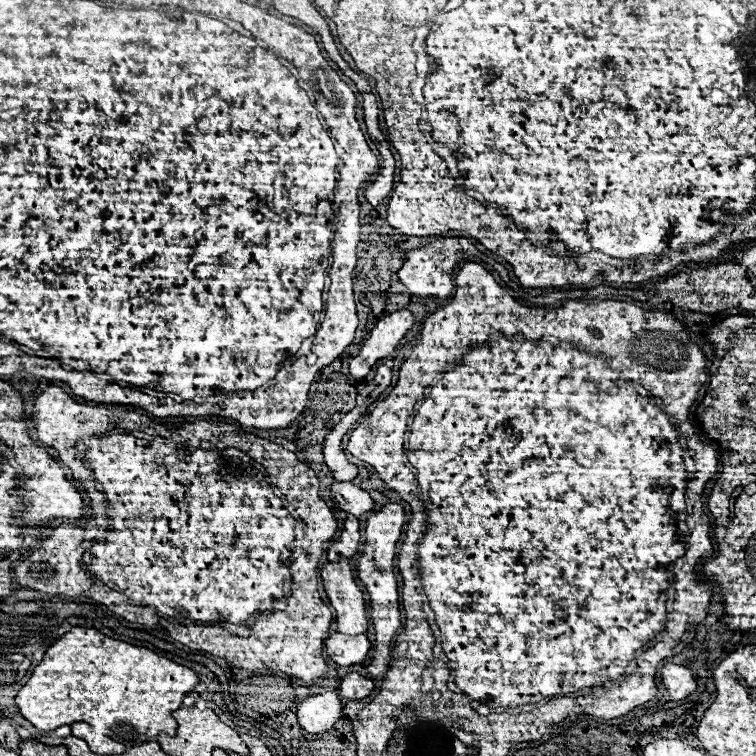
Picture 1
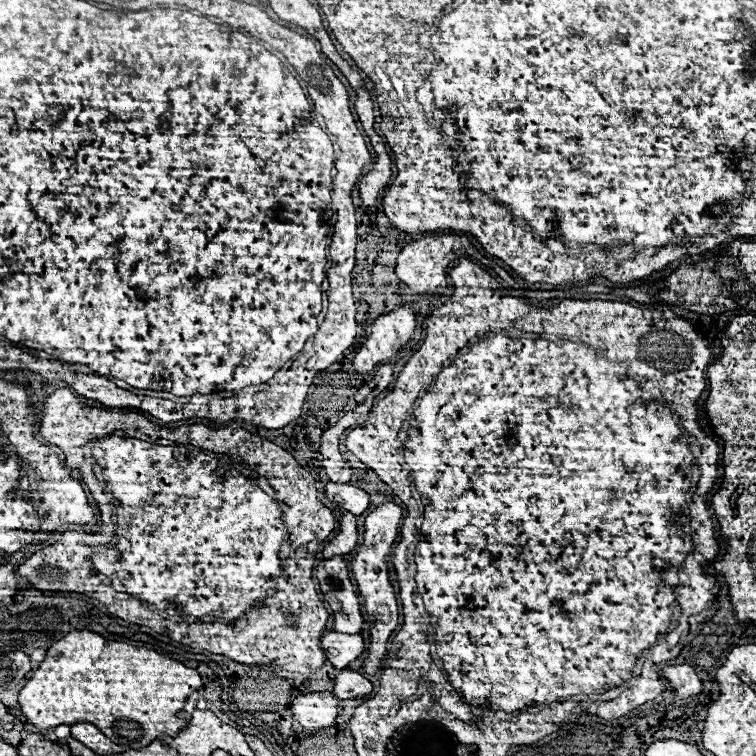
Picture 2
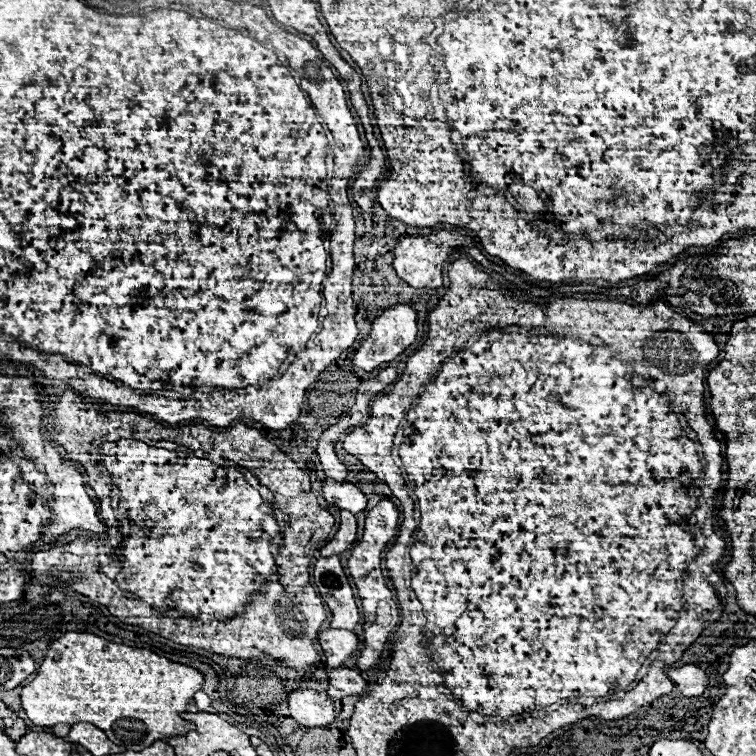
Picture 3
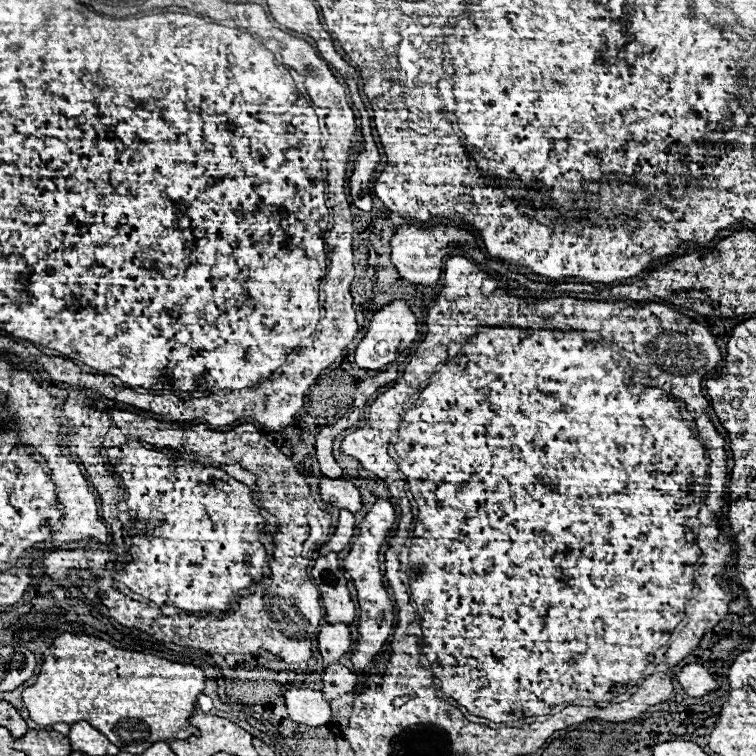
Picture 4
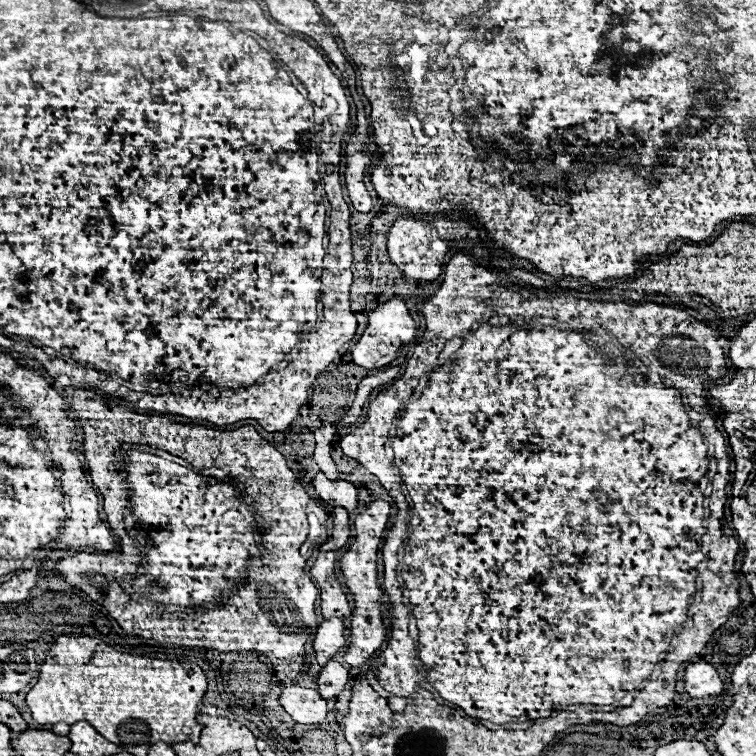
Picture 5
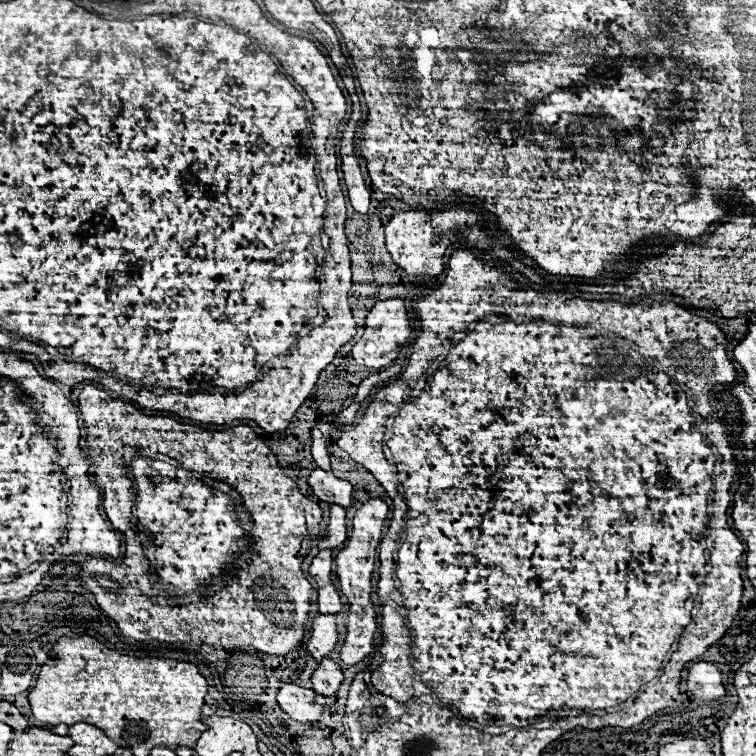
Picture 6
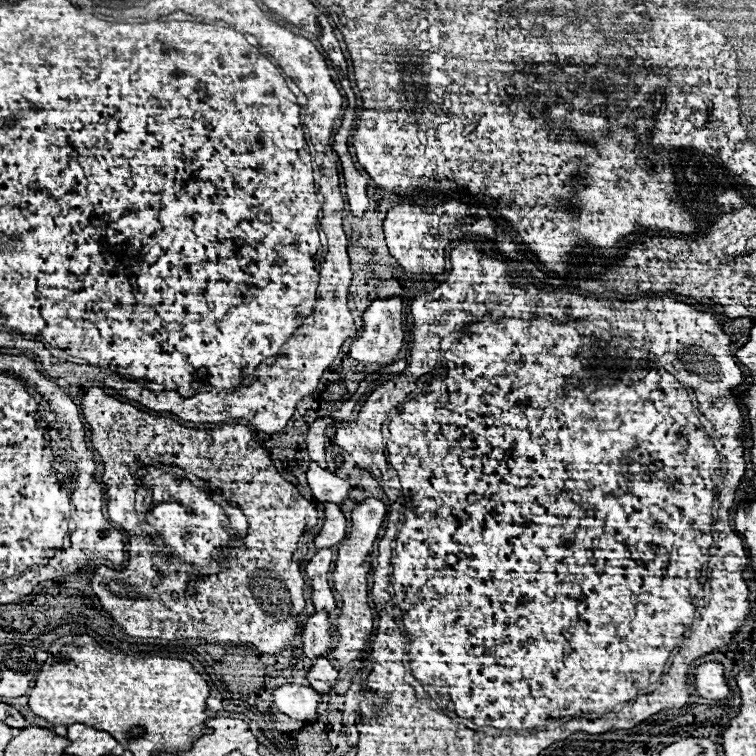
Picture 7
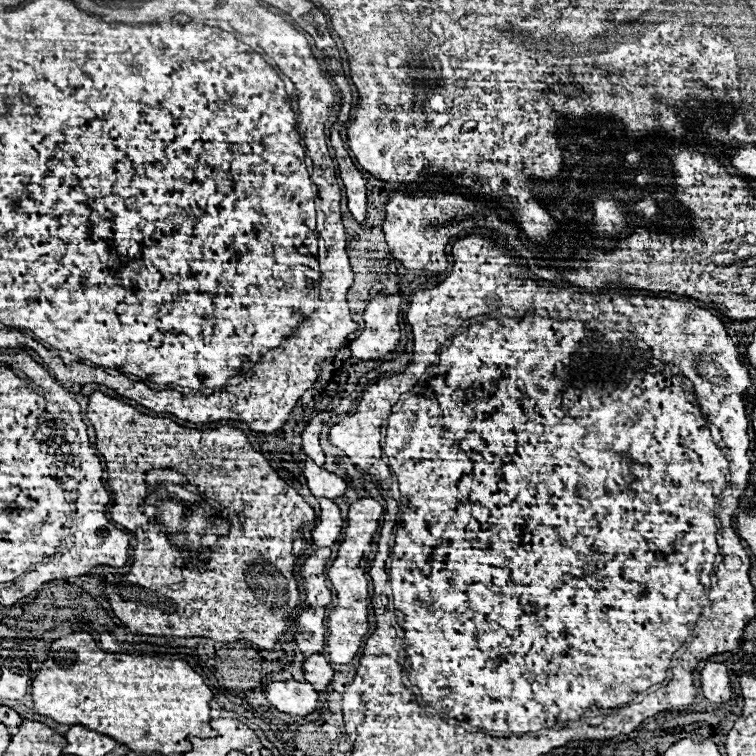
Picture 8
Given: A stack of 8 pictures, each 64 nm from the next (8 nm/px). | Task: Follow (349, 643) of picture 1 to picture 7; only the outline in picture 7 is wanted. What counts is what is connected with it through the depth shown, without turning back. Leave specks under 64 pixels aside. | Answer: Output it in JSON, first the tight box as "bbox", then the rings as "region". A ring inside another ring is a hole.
{"bbox":[302,610,332,658],"region":[[[316,610],[306,618],[302,624],[302,648],[308,658],[324,656],[326,650],[332,644],[332,634],[330,634],[330,620],[328,612]]]}

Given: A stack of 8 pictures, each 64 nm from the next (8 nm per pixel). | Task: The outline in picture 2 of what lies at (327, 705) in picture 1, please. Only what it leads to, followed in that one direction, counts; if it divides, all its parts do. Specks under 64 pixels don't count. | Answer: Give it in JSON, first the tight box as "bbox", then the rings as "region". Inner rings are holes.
{"bbox":[292,692,338,730],"region":[[[308,692],[292,700],[292,714],[308,730],[334,726],[338,716],[338,698],[330,692]]]}

